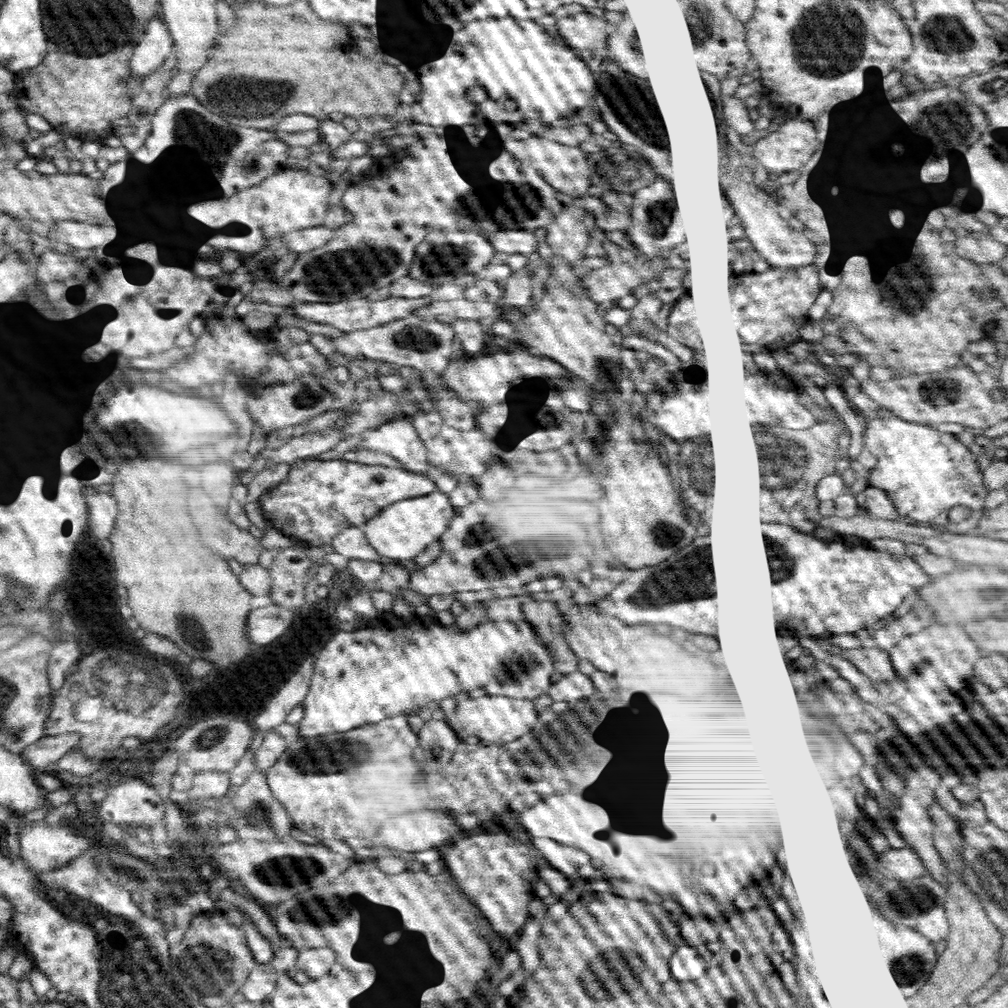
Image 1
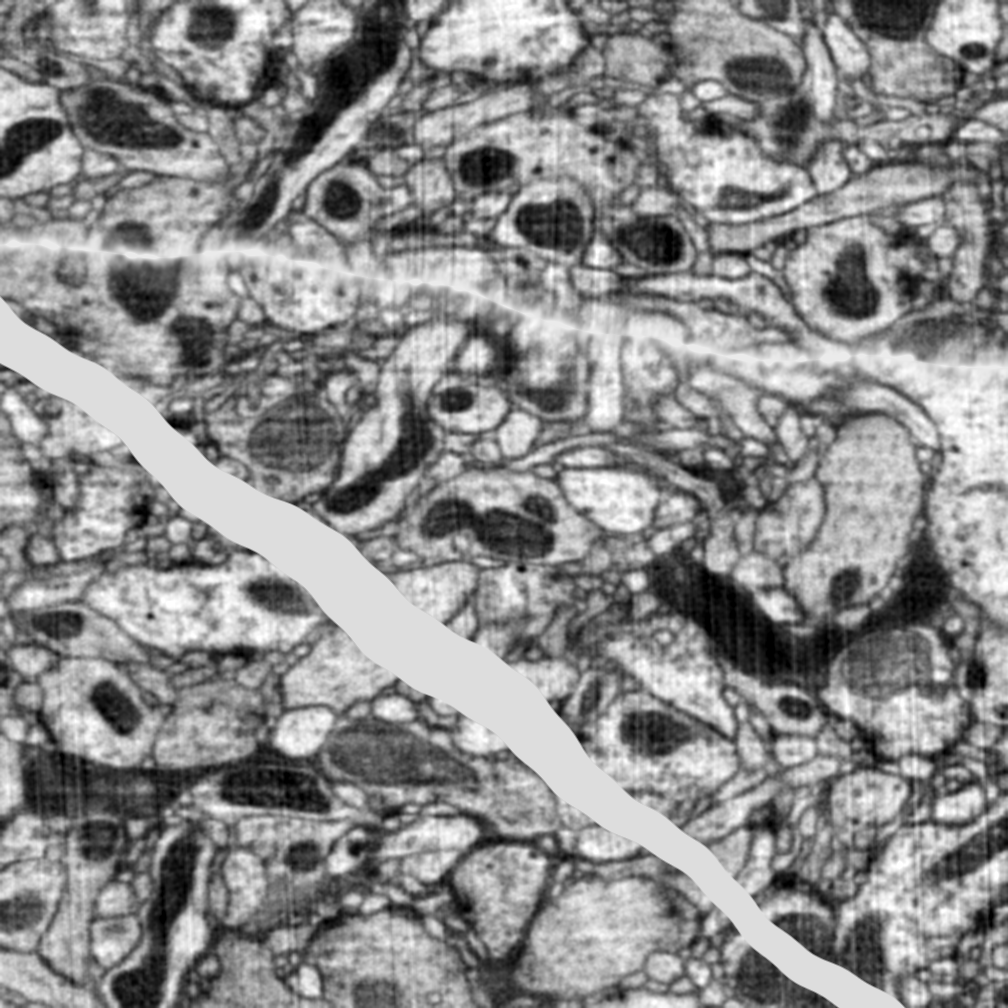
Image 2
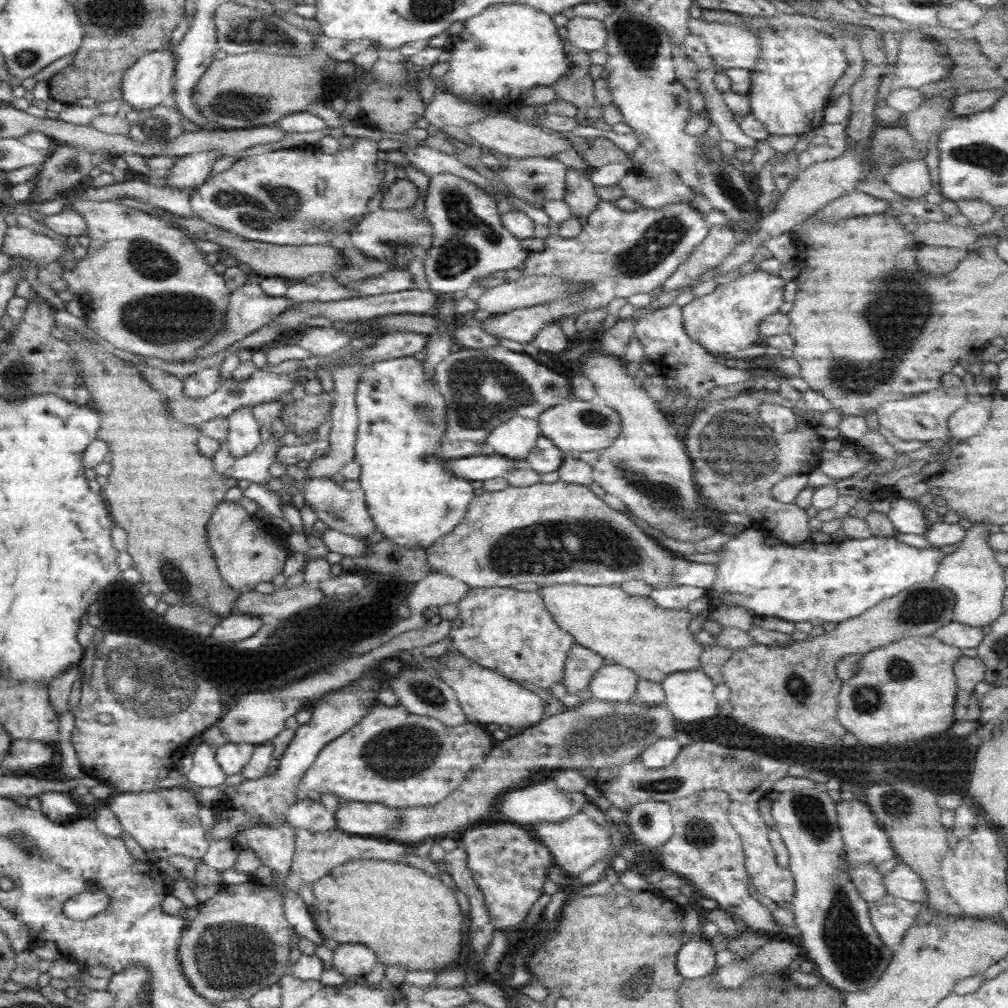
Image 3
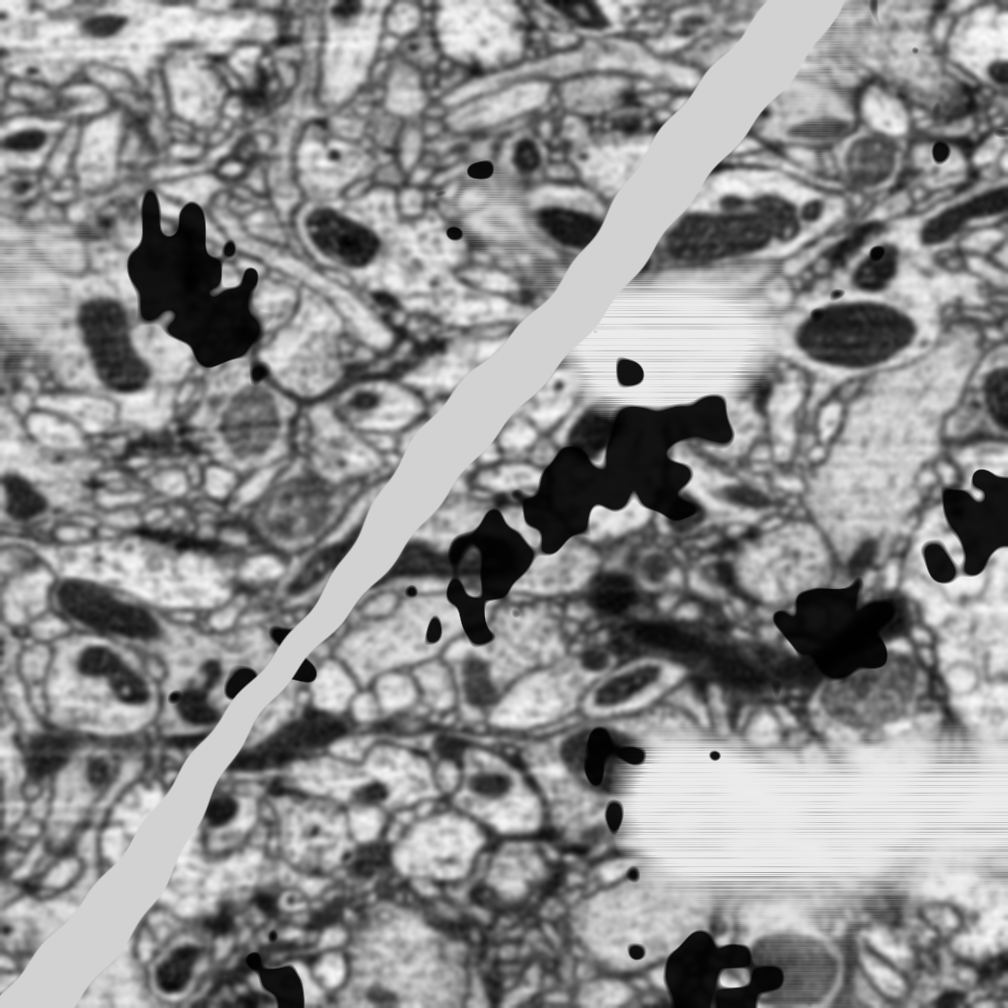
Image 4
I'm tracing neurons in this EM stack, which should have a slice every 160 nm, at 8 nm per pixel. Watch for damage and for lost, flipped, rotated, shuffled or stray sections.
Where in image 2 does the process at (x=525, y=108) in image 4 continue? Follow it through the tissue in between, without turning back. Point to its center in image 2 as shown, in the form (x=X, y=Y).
(x=440, y=128)

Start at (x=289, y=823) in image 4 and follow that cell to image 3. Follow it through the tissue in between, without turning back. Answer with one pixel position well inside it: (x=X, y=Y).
(x=704, y=848)

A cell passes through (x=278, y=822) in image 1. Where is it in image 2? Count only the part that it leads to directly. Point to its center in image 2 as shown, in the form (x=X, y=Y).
(x=751, y=748)

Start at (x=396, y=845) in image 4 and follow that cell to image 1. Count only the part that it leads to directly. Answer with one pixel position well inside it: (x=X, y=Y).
(x=561, y=859)

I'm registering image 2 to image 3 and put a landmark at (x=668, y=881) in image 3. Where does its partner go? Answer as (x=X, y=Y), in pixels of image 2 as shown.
(x=335, y=901)

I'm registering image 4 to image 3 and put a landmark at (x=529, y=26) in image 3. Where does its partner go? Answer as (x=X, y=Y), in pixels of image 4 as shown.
(x=453, y=7)

